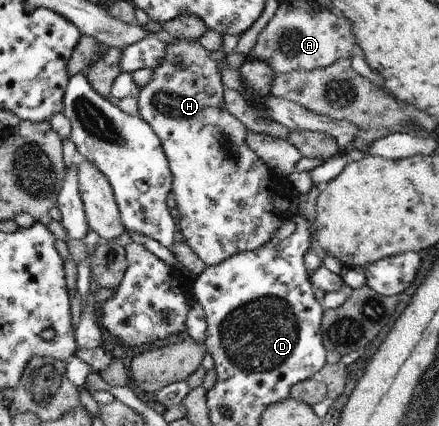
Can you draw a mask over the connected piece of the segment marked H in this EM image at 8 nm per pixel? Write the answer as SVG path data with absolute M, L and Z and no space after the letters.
M174 39L167 44L166 54L163 56L160 64L153 68L153 76L151 81L139 90L137 97L139 117L144 119L156 133L156 136L162 143L165 155L167 156L169 167L173 176L172 192L176 194L176 204L178 209L178 233L177 236L188 243L188 246L207 264L208 267L216 266L220 261L223 261L226 257L232 256L234 253L240 251L249 251L257 249L262 246L266 241L270 240L270 237L276 232L276 229L280 226L282 218L291 216L280 212L273 208L270 203L271 196L276 195L276 192L280 192L280 196L285 194L288 196L289 188L282 184L280 175L270 170L269 166L246 144L245 138L248 130L244 125L235 118L226 109L223 99L223 82L221 81L221 64L226 58L228 53L224 49L208 50L198 42L191 44L190 41Z

